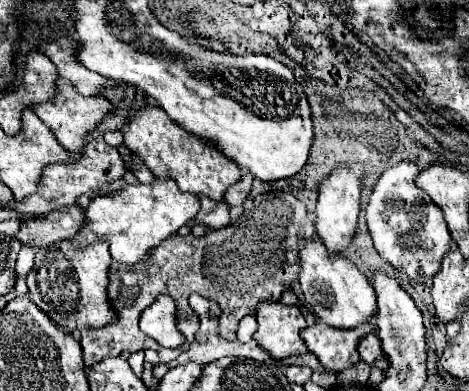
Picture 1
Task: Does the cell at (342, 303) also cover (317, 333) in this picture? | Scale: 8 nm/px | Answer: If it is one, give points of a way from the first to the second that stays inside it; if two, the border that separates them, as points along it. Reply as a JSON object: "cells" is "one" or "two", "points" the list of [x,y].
{"cells":"two","points":[[317,320],[325,322],[326,324],[328,324],[328,326],[348,329],[359,326],[360,324],[367,322],[369,319],[374,318]]}

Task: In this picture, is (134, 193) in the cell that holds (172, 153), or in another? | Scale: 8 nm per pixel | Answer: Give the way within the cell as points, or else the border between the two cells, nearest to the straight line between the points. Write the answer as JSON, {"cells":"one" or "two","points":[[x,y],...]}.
{"cells":"two","points":[[155,177],[169,179],[173,178],[177,182],[178,188],[180,188],[180,190],[198,195]]}

